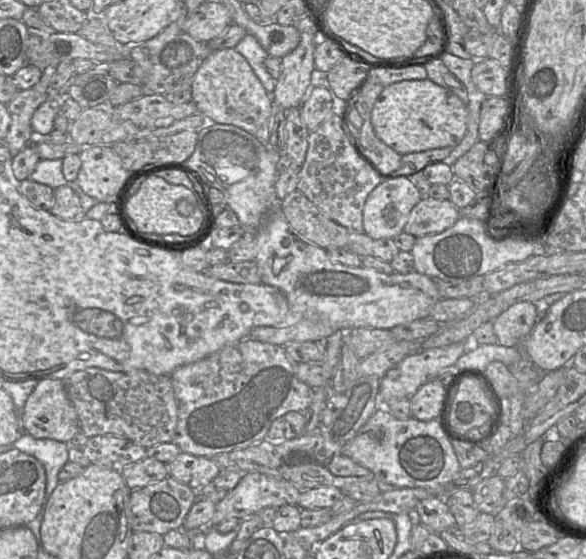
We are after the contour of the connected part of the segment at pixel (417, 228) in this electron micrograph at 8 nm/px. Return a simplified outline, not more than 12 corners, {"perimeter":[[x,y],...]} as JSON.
{"perimeter":[[422,199],[403,228],[415,238],[460,219],[450,200]]}

